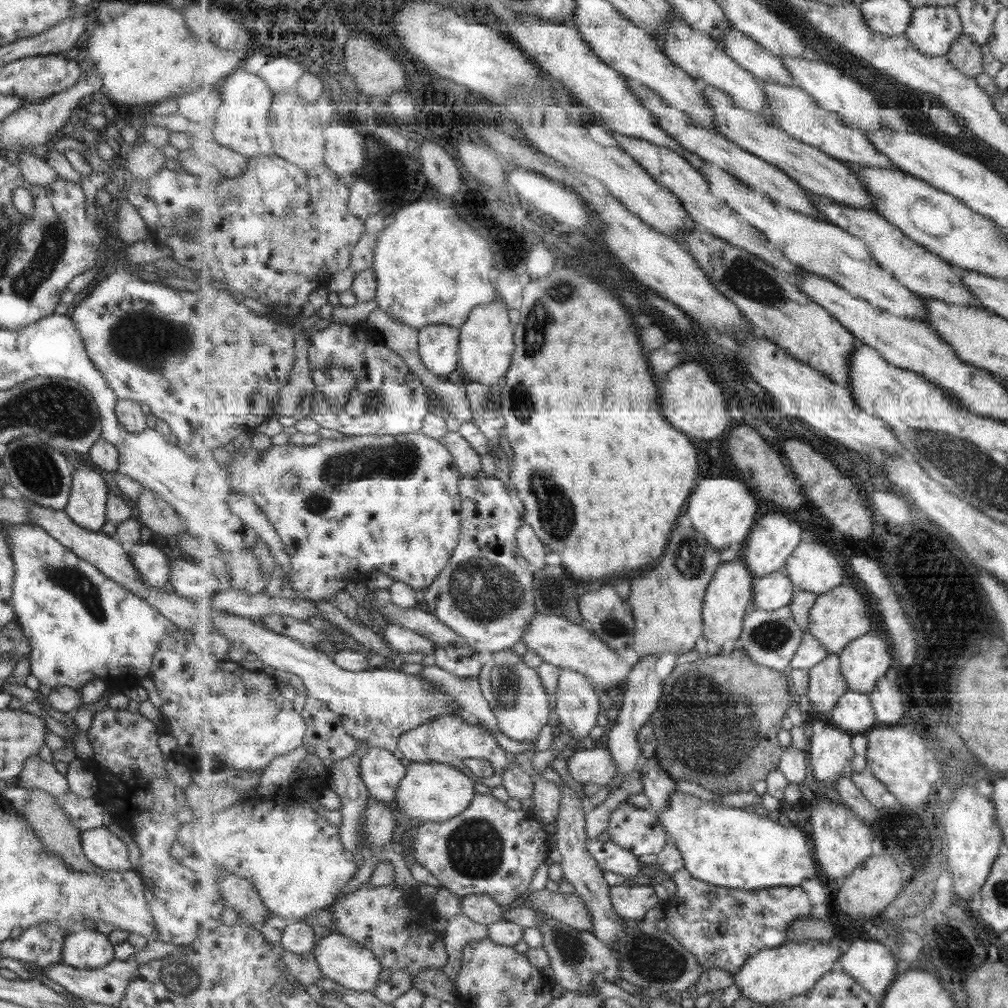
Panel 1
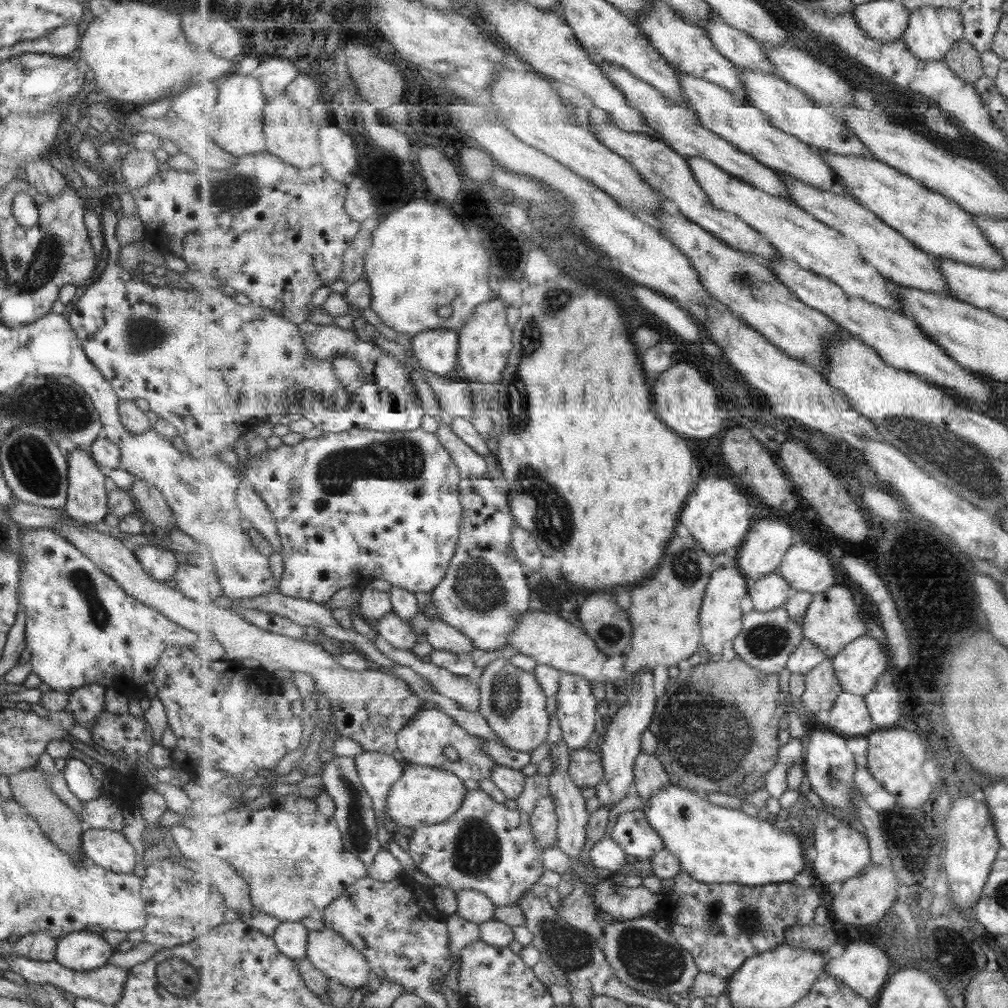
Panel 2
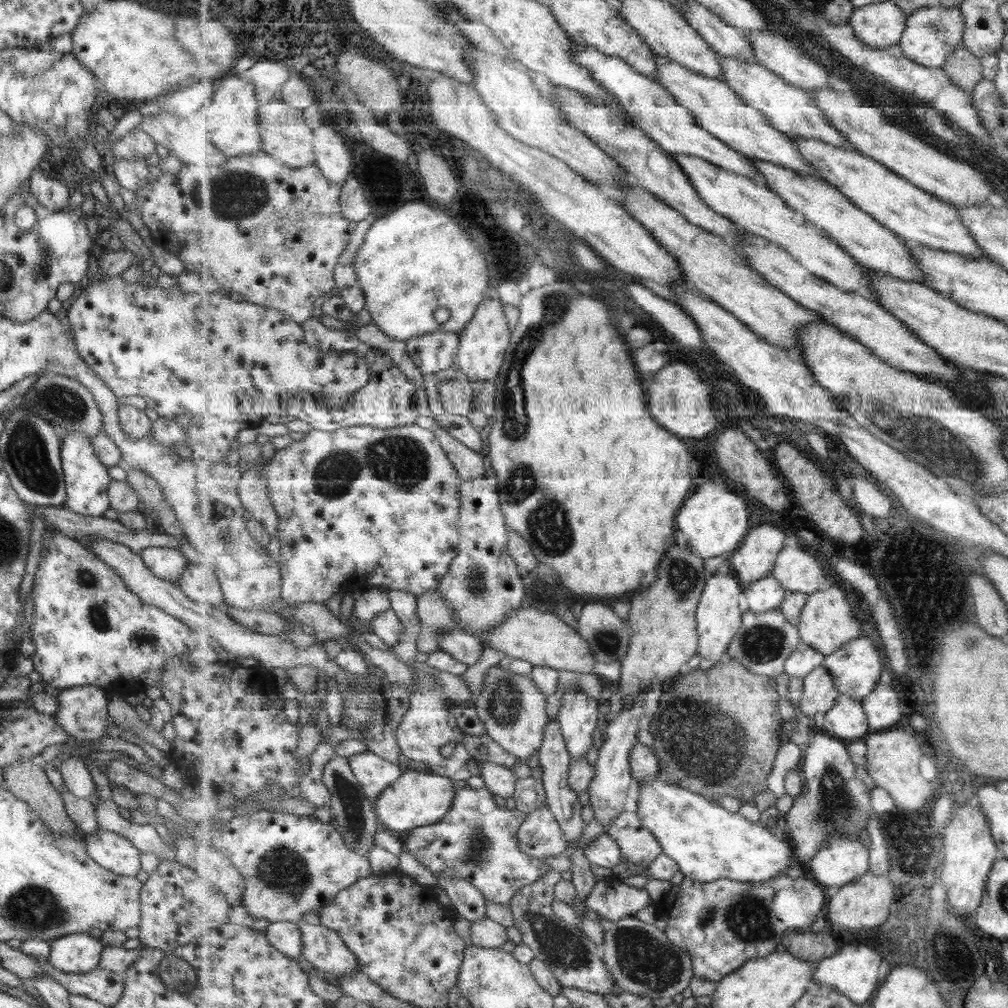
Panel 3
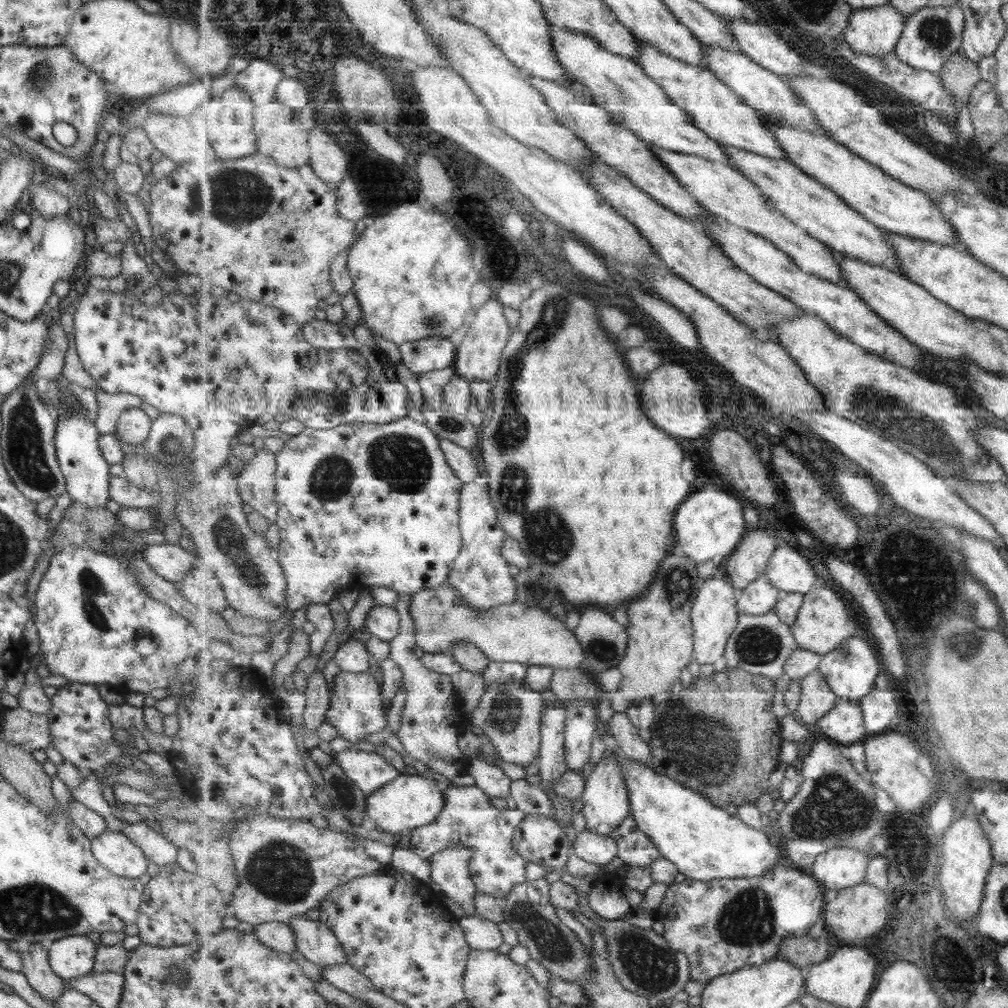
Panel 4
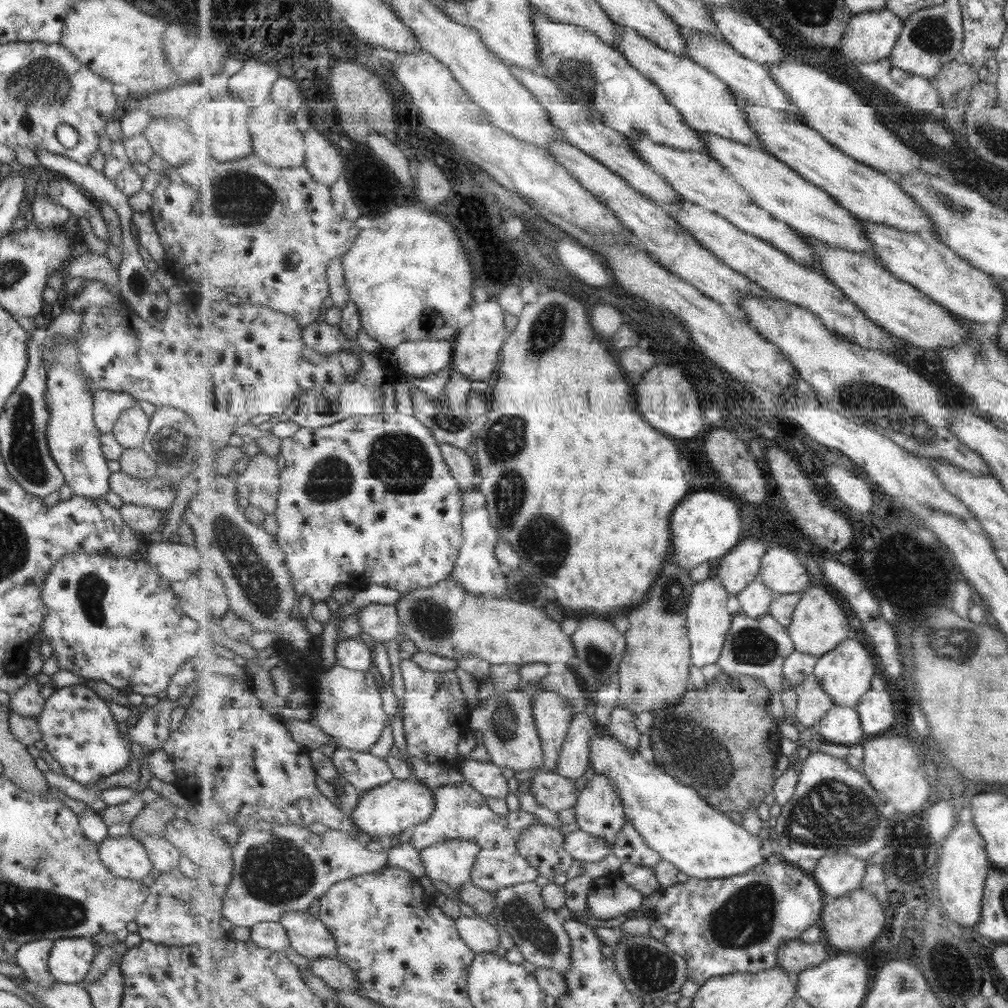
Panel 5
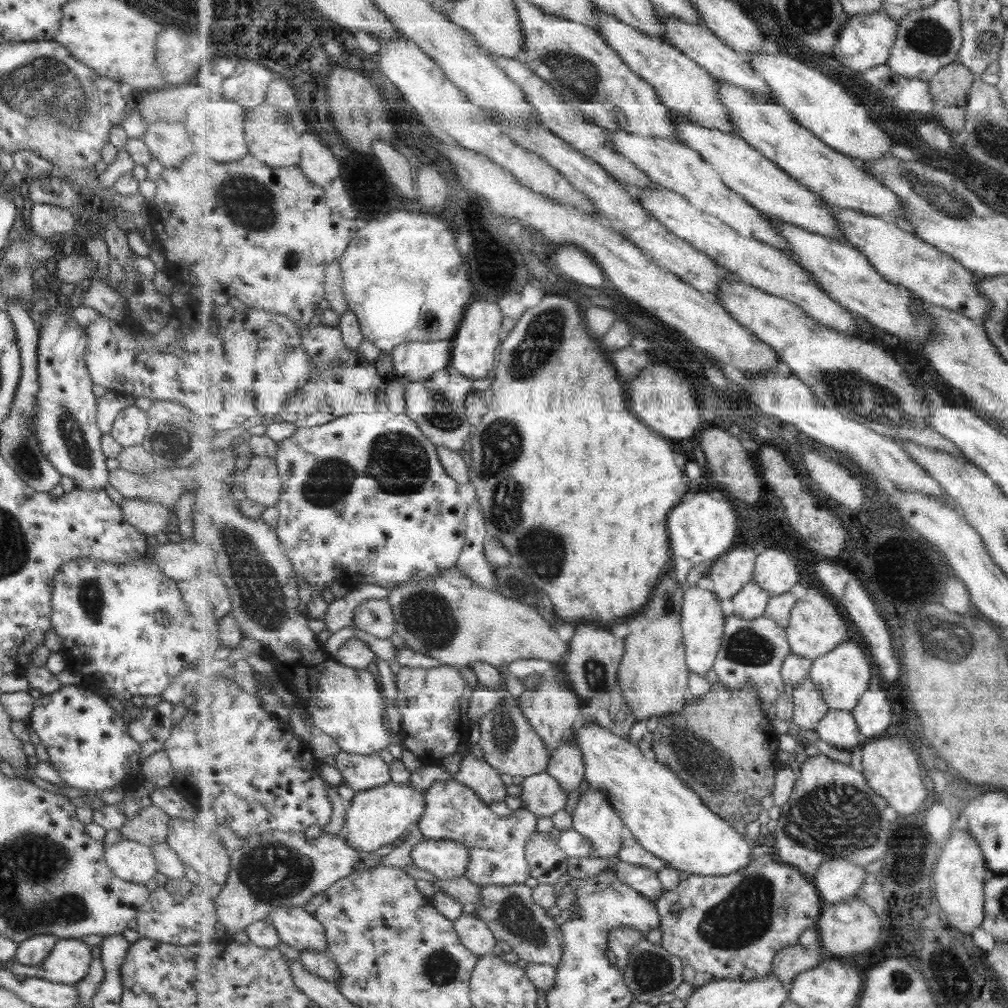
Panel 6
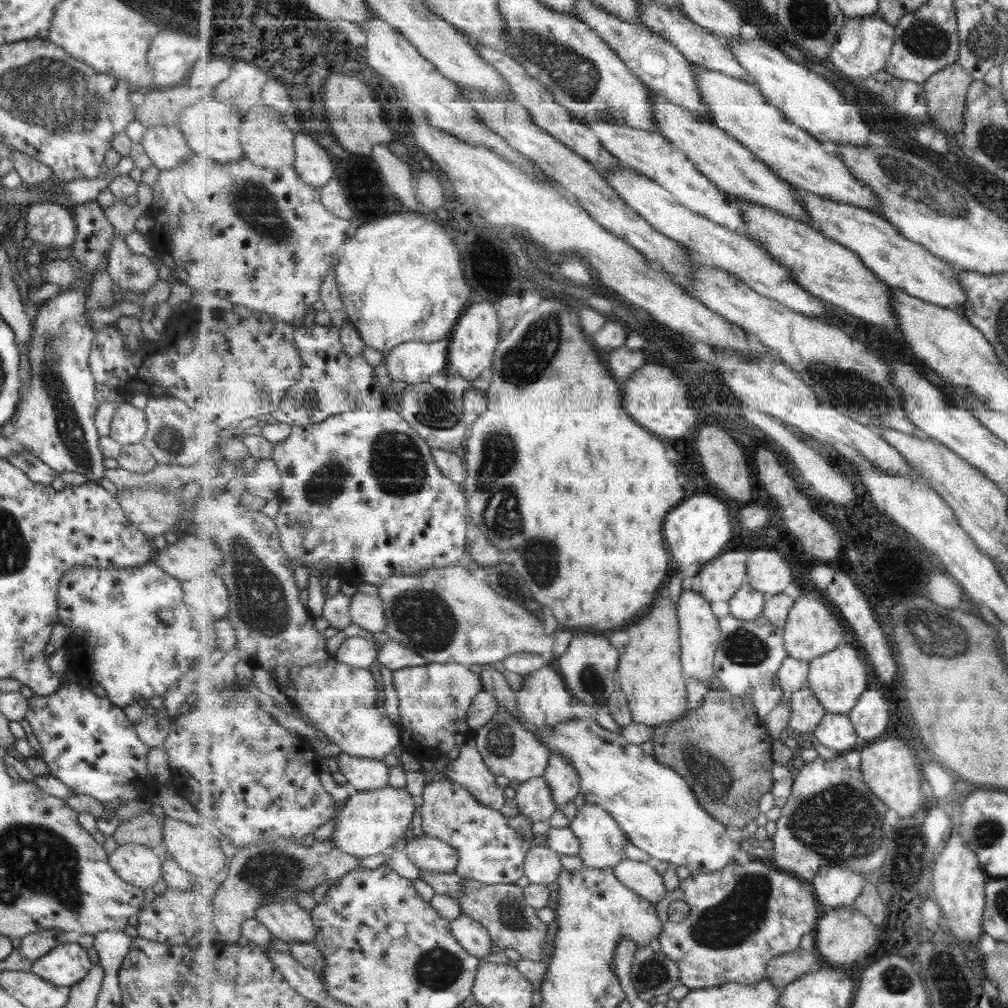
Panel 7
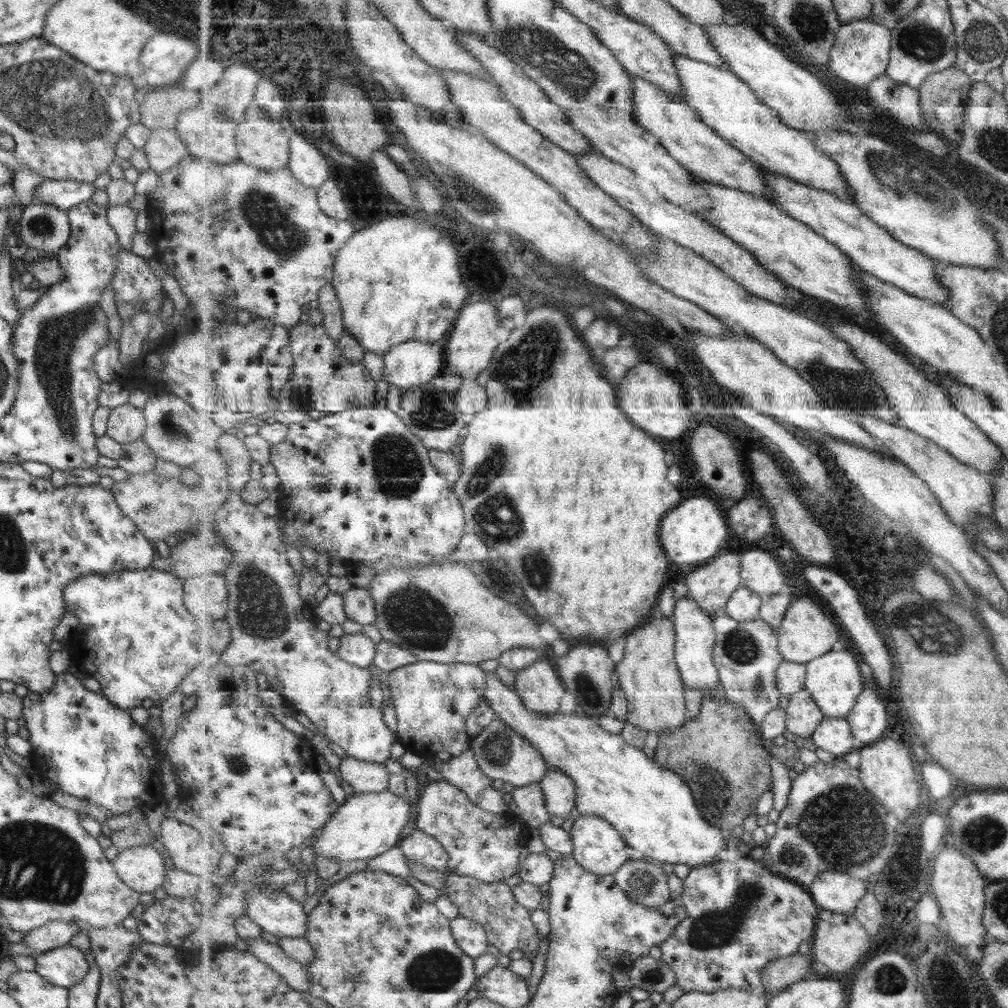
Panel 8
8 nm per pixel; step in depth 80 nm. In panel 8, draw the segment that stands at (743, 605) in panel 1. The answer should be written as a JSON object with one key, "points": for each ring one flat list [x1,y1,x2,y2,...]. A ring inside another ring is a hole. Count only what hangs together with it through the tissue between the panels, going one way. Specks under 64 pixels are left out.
{"points":[[685,596,675,602,674,616,675,633,678,641,676,644,676,659,681,670,683,683,687,689,699,690,707,693,717,691,720,687,720,672,714,662,715,644,717,644,717,633,715,633,713,616,695,602,694,598]]}

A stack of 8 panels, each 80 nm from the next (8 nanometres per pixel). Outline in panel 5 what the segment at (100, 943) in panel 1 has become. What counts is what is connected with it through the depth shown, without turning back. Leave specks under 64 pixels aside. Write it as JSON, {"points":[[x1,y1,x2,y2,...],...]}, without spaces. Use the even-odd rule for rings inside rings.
{"points":[[60,938,52,944,47,972,54,982,80,984,96,953,88,938]]}

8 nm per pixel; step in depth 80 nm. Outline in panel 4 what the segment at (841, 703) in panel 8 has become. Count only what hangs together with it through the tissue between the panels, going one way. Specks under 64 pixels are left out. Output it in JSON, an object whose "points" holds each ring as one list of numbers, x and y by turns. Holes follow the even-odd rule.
{"points":[[857,636,847,640,834,652,825,655,818,669,821,674,826,675,827,683,830,684,835,695,859,704,877,687,881,662,877,658,877,652,869,644,869,640,865,640,865,636]]}

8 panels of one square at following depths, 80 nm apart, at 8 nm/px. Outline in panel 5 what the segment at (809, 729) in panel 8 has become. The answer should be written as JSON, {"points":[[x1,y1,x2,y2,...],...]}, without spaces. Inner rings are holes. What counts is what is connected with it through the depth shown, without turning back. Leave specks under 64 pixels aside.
{"points":[[811,673,801,684,794,687,799,695,796,712,797,725,817,727,823,717,836,705,833,697,823,690,823,683]]}

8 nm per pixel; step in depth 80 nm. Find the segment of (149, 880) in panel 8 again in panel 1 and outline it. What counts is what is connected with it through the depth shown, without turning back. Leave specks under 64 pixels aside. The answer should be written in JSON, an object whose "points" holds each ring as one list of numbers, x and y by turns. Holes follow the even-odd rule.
{"points":[[105,828,80,832,79,845,85,858,100,870,113,872,132,870,127,846]]}

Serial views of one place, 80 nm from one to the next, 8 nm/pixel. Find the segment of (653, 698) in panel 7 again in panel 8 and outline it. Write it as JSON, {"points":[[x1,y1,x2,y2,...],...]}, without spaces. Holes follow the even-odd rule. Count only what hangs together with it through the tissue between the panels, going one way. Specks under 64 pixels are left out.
{"points":[[656,608,651,620,626,636,624,659,617,665,617,680,628,701,628,720,633,726,646,732,667,732,688,721,685,706,686,684,676,659,675,620,662,616]]}

